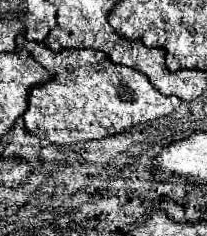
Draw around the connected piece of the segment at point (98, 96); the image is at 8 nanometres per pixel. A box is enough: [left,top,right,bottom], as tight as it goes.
[21,42,181,144]

